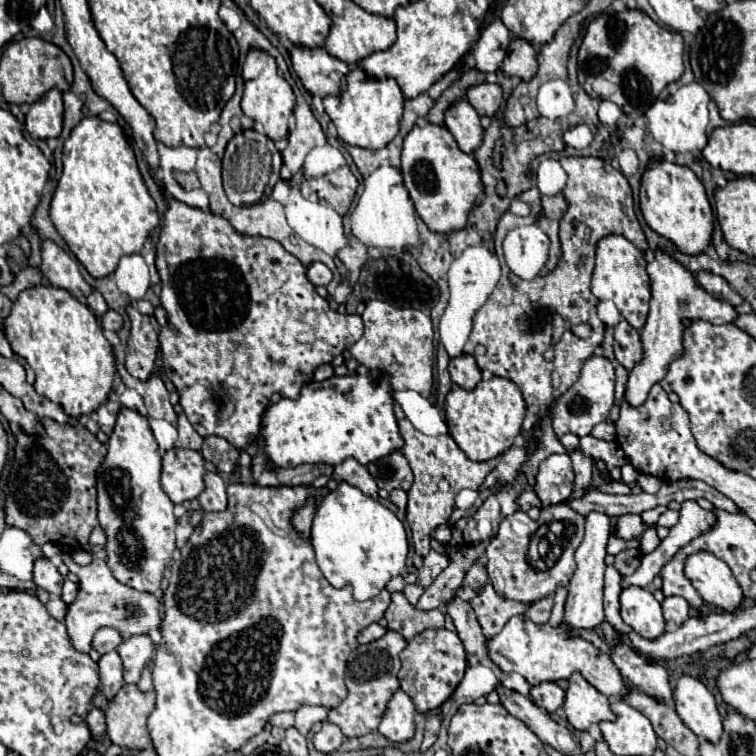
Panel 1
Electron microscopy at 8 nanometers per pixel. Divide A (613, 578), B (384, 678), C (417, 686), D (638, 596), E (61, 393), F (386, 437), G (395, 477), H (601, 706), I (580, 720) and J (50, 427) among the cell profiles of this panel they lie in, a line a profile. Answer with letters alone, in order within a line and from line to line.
A
B
C
D
E
F
G
H I
J

